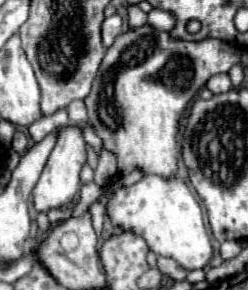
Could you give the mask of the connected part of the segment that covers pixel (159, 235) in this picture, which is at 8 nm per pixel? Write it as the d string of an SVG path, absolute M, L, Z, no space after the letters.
M147 175L139 183L119 189L109 201L107 213L111 221L121 229L129 229L141 235L153 253L161 257L171 257L181 267L193 271L209 265L213 257L213 247L205 229L204 219L209 218L205 203L193 185L187 186L177 177L165 181L157 175Z

